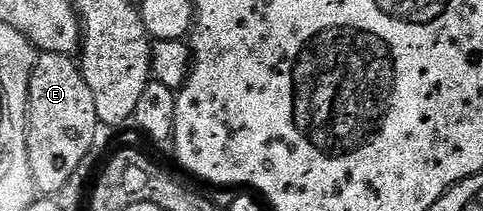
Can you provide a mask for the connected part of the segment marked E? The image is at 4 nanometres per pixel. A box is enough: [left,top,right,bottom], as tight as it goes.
[26,54,101,195]

